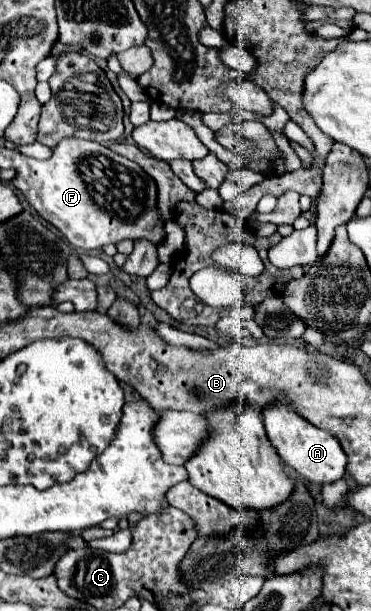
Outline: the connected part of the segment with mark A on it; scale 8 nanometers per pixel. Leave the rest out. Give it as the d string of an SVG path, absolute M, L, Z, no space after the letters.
M292 404L288 406L272 406L264 410L264 428L270 444L276 448L282 462L300 474L302 480L310 484L330 484L346 476L346 454L338 442L338 438L326 430L320 430L294 414Z

